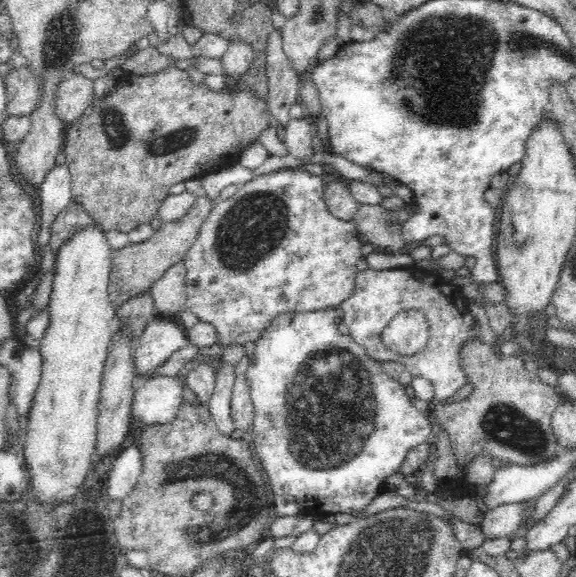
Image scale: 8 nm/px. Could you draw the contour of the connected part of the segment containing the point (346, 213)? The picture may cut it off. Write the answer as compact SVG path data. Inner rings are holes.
M328 174L324 187L324 201L328 211L339 220L353 221L360 204L351 196L347 181L334 174Z

